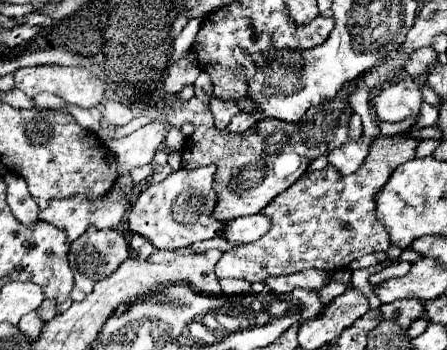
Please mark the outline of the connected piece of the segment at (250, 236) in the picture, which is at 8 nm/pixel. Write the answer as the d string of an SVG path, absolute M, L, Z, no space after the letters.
M261 212L253 216L241 216L227 222L223 230L223 240L227 240L233 246L249 244L259 240L267 230L269 230L269 220Z

